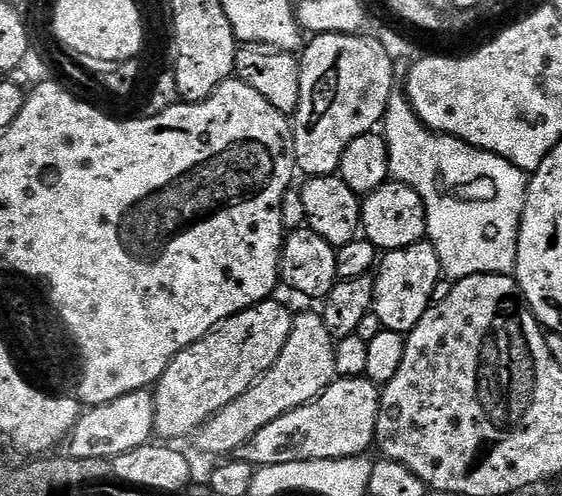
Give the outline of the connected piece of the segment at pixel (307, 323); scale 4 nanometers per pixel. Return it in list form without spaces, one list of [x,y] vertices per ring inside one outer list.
[[[297,313],[292,319],[290,336],[286,340],[286,348],[282,348],[282,356],[274,360],[272,367],[257,378],[245,394],[226,404],[226,408],[222,408],[196,431],[194,441],[197,448],[204,454],[235,455],[236,450],[242,448],[246,440],[262,432],[270,420],[278,420],[278,416],[314,401],[338,377],[334,368],[335,347],[336,342],[330,332],[326,332],[326,324],[319,313]]]

